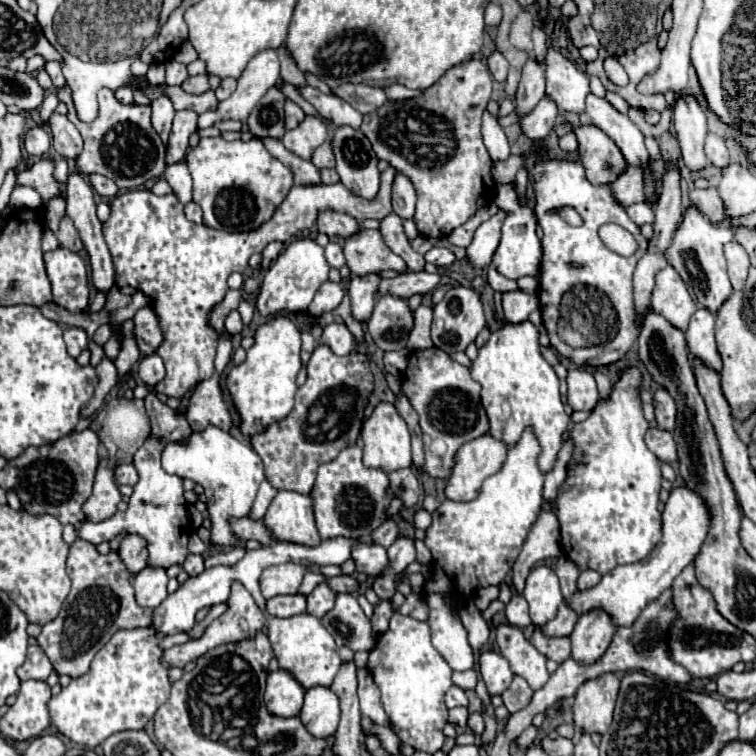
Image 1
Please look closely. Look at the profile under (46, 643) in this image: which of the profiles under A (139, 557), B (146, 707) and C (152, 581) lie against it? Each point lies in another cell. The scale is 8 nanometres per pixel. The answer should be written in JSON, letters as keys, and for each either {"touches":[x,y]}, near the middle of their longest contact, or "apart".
{"A":{"touches":[123,564]},"B":{"touches":[105,644]},"C":{"touches":[135,598]}}

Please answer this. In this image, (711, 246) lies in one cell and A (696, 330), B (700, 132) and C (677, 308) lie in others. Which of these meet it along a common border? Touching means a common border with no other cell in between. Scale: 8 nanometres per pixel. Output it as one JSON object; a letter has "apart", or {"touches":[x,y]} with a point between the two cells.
{"A":{"touches":[707,309]},"B":"apart","C":{"touches":[685,284]}}

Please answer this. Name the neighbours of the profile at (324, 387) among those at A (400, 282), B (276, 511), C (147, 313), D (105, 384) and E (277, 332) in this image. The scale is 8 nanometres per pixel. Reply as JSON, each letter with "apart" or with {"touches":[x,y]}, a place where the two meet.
{"A":"apart","B":{"touches":[294,491]},"C":"apart","D":"apart","E":{"touches":[280,419]}}

